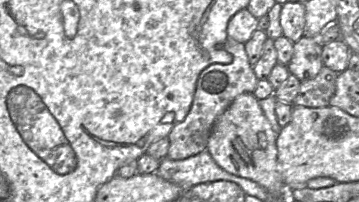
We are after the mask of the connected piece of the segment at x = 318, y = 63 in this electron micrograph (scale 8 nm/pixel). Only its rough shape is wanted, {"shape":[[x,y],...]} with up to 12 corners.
{"shape":[[303,35],[293,44],[287,67],[301,82],[323,67],[319,38]]}

